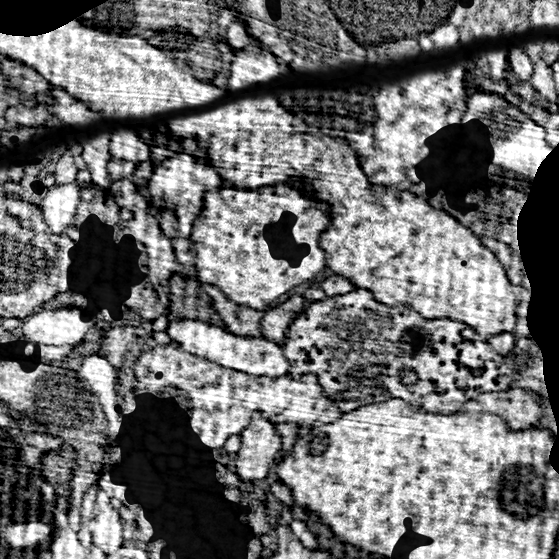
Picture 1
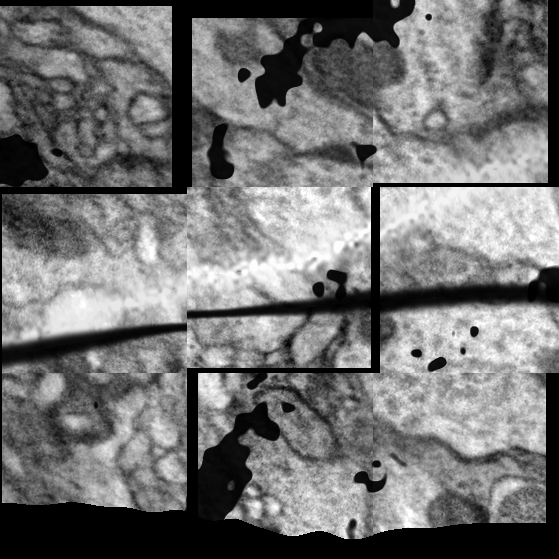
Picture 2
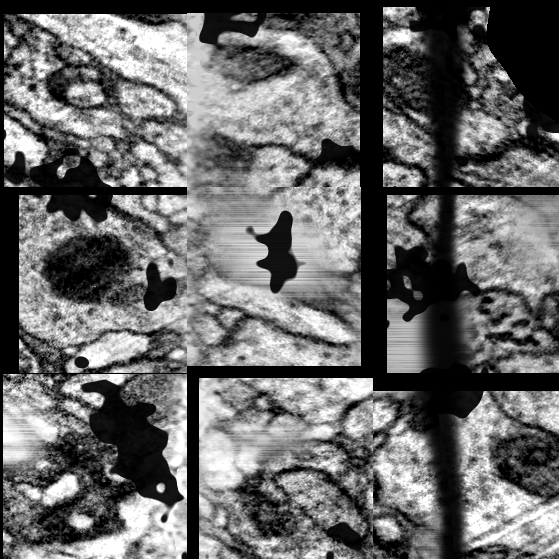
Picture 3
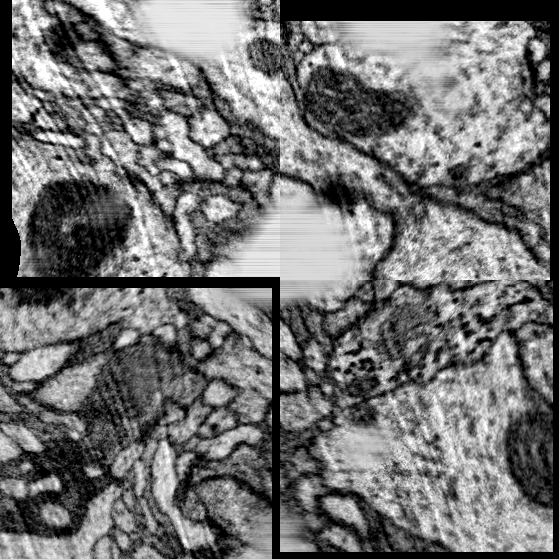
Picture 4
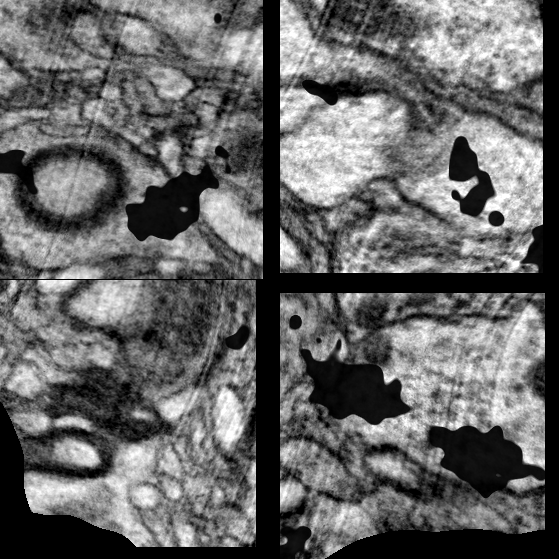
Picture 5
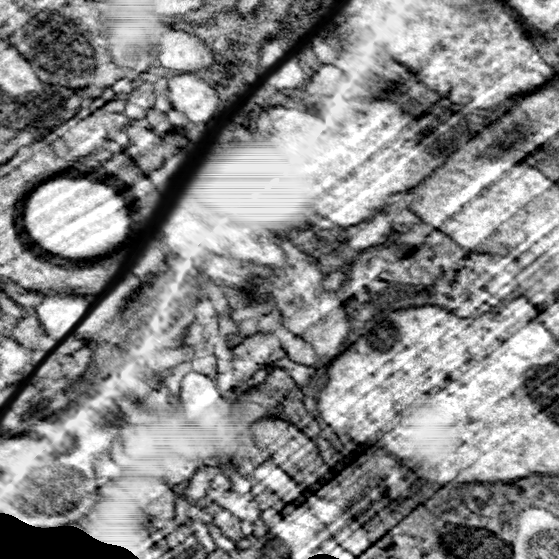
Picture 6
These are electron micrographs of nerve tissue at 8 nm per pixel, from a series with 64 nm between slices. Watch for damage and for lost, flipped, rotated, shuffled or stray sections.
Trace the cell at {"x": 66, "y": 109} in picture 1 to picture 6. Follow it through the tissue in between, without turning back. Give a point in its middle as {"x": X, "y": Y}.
{"x": 180, "y": 51}

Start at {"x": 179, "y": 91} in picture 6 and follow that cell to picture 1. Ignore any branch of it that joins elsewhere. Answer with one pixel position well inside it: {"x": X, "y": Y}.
{"x": 126, "y": 146}

